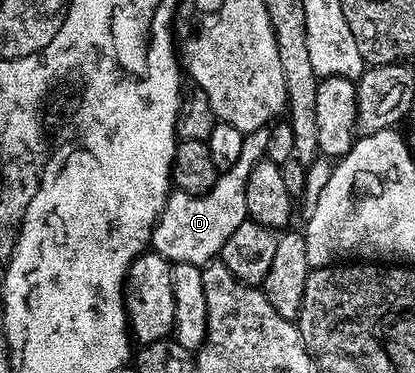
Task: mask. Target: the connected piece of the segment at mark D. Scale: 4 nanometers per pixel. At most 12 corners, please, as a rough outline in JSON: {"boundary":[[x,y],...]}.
{"boundary":[[268,127],[201,196],[170,193],[151,246],[204,267],[248,219],[246,180]]}

